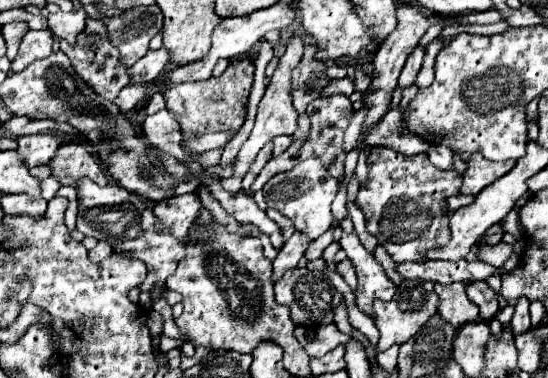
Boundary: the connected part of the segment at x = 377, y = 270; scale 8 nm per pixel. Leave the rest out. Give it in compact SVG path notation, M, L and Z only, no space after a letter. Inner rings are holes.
M342 234L340 246L346 250L348 258L352 260L358 276L358 286L354 290L356 294L356 306L370 316L370 308L374 300L392 300L396 286L392 280L386 276L382 266L376 262L376 258L366 252L366 248L360 244L358 236L352 234Z

